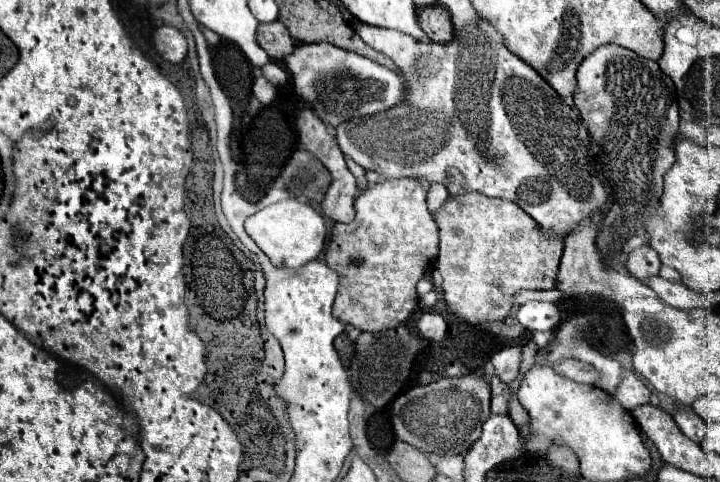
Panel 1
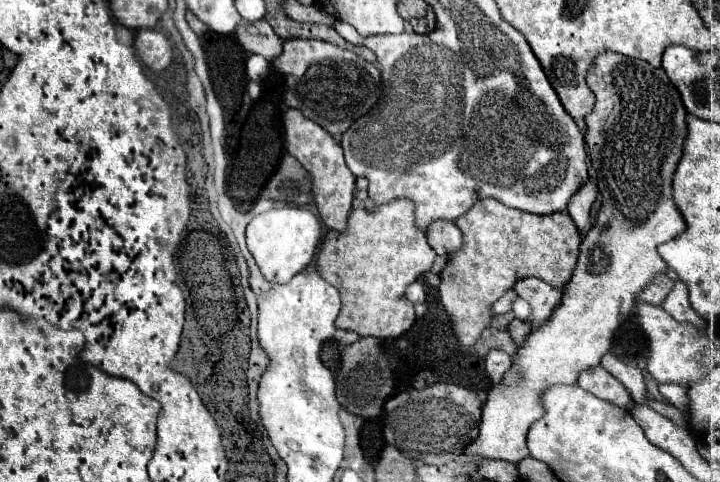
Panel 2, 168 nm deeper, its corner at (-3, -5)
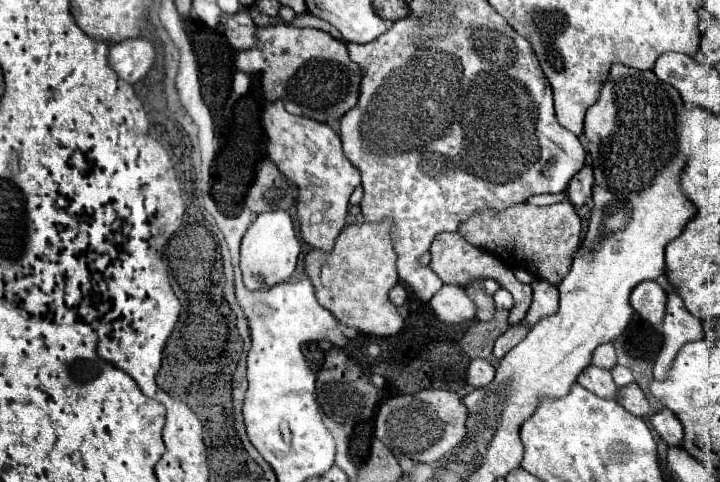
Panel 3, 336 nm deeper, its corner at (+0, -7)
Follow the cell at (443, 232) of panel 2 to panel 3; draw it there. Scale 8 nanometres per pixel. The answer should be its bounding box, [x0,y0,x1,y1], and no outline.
[431,233,531,325]

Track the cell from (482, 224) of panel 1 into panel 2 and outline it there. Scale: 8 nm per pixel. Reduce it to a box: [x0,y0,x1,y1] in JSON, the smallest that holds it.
[440,199,582,347]

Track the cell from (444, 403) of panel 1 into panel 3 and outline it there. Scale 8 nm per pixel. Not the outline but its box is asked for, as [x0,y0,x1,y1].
[375,389,469,463]

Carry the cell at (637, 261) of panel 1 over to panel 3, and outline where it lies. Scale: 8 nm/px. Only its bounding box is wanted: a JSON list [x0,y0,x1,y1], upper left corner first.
[631,281,667,325]

